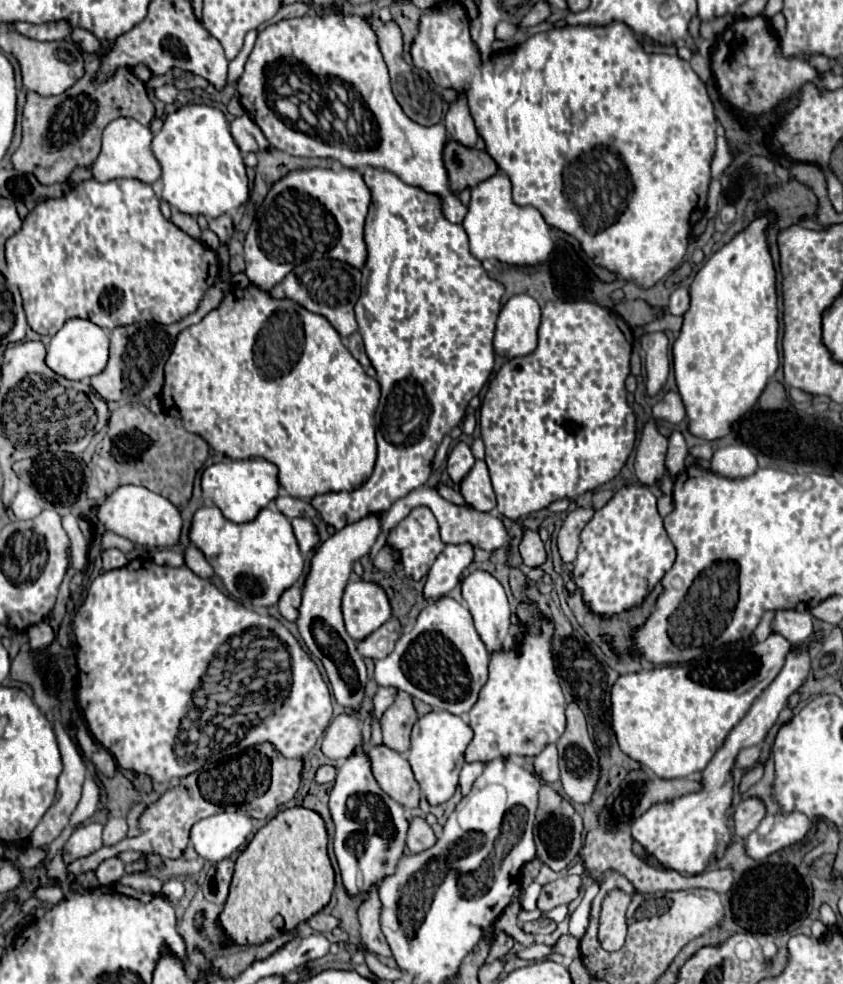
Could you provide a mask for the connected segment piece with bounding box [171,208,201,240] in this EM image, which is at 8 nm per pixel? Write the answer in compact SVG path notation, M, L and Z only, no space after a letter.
M171 208L171 212L173 212L173 224L175 224L175 226L179 226L183 232L187 232L187 234L189 234L191 238L195 238L195 240L201 238L201 228L199 228L199 224L197 224L197 220L195 220L193 216L181 214L181 212L175 210L175 208Z

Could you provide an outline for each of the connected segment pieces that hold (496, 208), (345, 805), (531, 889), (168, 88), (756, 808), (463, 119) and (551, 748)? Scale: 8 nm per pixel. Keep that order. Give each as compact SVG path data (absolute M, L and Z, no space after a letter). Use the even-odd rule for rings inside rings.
M495 174L471 190L471 204L463 228L469 236L471 254L479 260L539 266L549 260L555 246L541 212L533 206L517 206L511 200L511 182L505 174Z
M367 752L351 754L337 768L329 810L335 822L333 848L347 894L353 896L357 892L367 892L373 884L393 874L395 864L405 850L405 834L409 822L405 818L403 806L387 796L377 784Z
M537 882L529 884L529 886L523 890L521 898L519 898L521 908L523 908L523 910L529 910L529 912L535 910L535 908L537 908L537 898L539 898L539 894L541 894L541 884L537 884Z
M167 84L163 87L155 89L154 93L155 93L155 96L161 101L163 101L165 104L171 104L176 100L176 97L178 95L178 90L175 86ZM161 89L164 89L164 90L159 95L159 92L161 92Z
M751 796L747 800L743 800L737 810L735 810L735 834L745 838L749 832L753 832L757 828L757 824L763 820L763 816L767 814L767 806L761 798Z
M459 96L455 104L451 104L447 116L445 116L445 128L447 128L447 138L449 140L459 140L465 148L473 148L477 142L477 130L473 124L473 118L467 110L465 96Z
M549 744L541 754L535 756L535 774L547 784L559 780L559 756L555 744Z

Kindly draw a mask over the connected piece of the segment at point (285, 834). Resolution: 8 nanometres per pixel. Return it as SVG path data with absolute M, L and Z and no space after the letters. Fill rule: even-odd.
M293 806L271 818L235 862L231 892L219 916L227 936L241 946L259 944L321 912L335 888L327 840L325 822L315 810Z

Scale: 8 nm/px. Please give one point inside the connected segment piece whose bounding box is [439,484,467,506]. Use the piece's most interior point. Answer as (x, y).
(449, 494)

